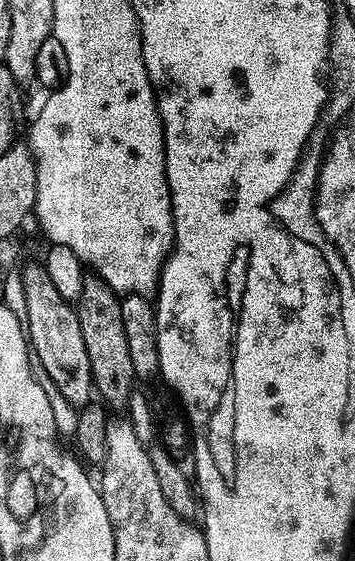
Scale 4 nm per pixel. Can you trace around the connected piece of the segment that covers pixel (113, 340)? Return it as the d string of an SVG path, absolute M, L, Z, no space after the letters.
M91 273L84 278L77 310L81 321L81 337L85 341L85 350L89 352L94 390L108 408L123 409L128 406L130 395L136 390L137 376L133 369L133 360L129 358L129 344L125 341L125 323L121 321L119 300L120 296L104 279Z

